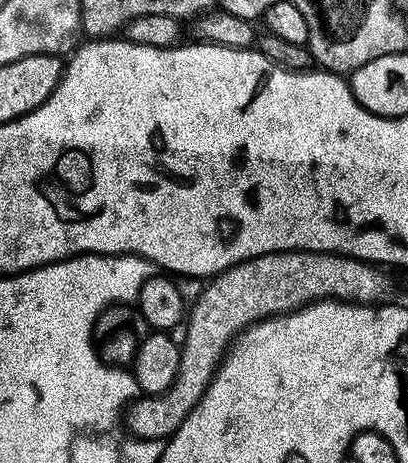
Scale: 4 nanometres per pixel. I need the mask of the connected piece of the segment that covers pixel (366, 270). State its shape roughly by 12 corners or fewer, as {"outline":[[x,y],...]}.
{"outline":[[281,250],[216,274],[192,302],[180,372],[128,407],[165,440],[242,331],[323,300],[382,304],[385,269]]}

